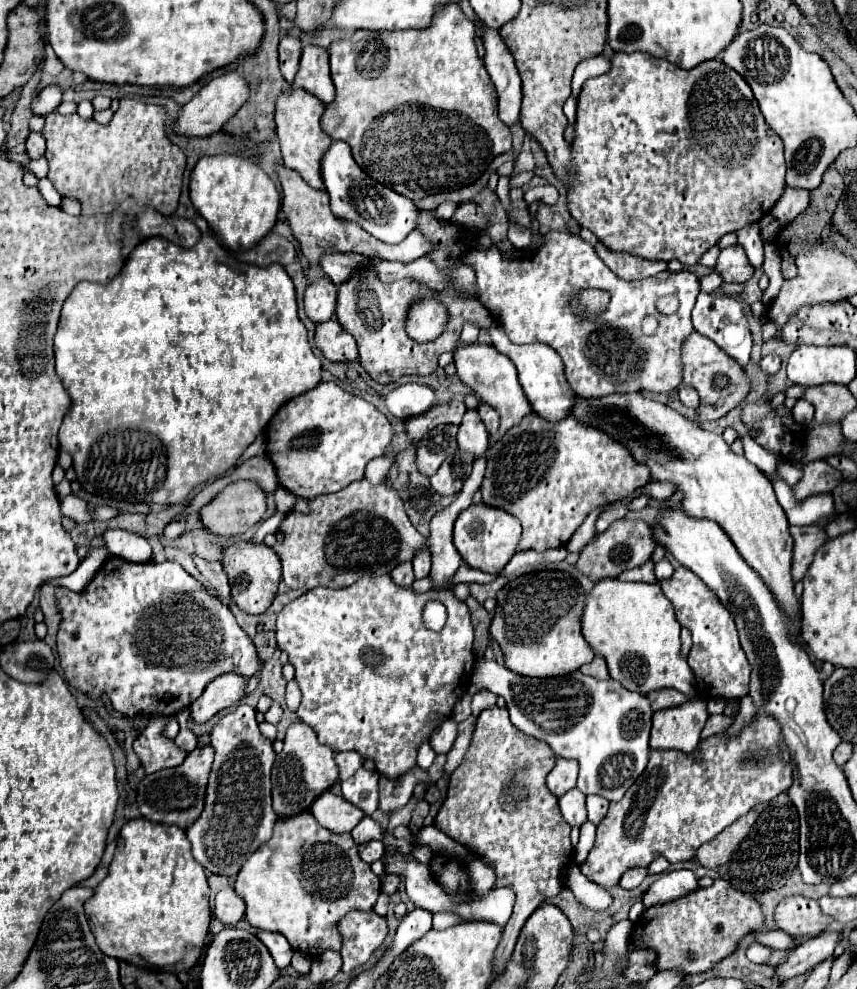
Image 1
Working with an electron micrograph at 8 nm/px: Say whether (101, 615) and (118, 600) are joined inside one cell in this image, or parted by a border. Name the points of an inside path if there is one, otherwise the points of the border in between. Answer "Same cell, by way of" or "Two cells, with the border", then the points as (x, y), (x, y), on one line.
Same cell, by way of (110, 609)

